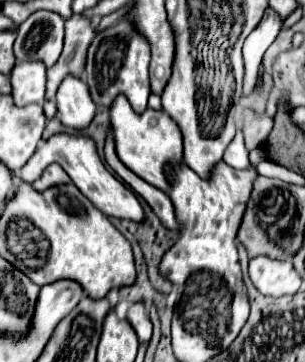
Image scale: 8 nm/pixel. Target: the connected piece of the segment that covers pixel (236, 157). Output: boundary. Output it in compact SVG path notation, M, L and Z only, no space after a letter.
M241 131L235 133L235 139L233 139L231 145L227 147L223 161L227 161L227 163L229 163L231 167L235 167L235 169L245 169L245 167L249 167L249 157L247 157L247 149L245 149L245 145L243 145L243 133L241 133Z

